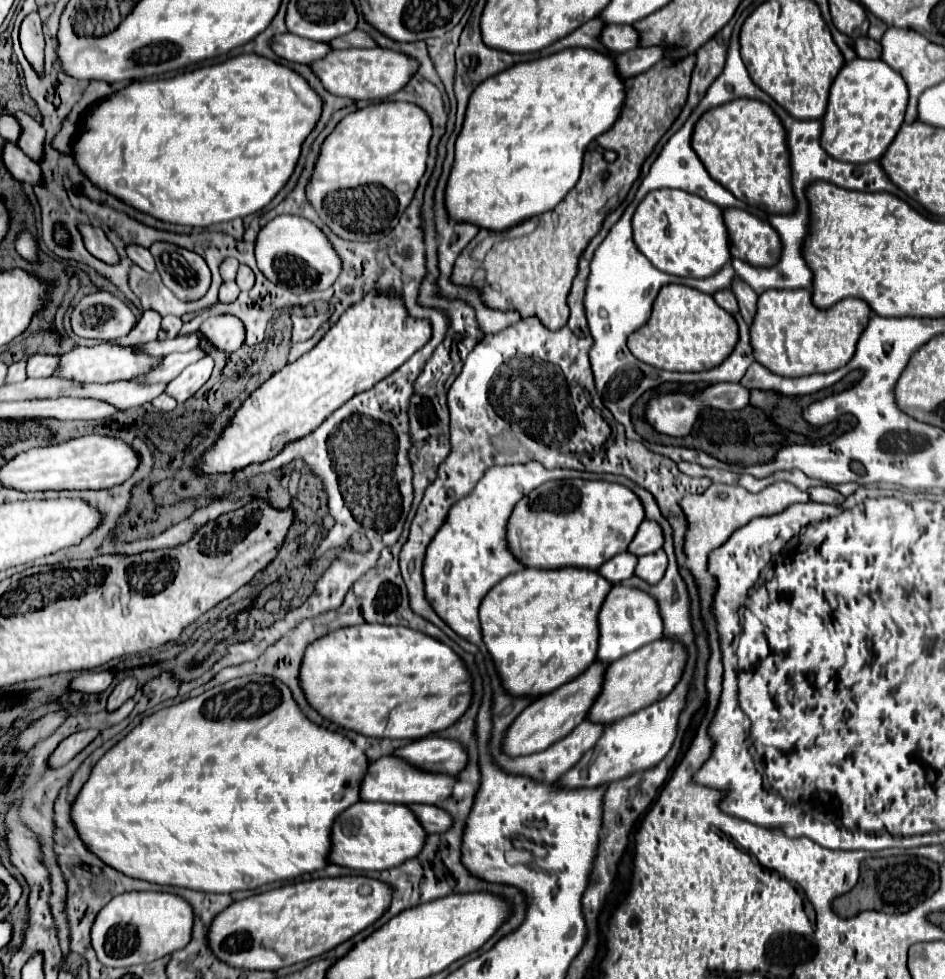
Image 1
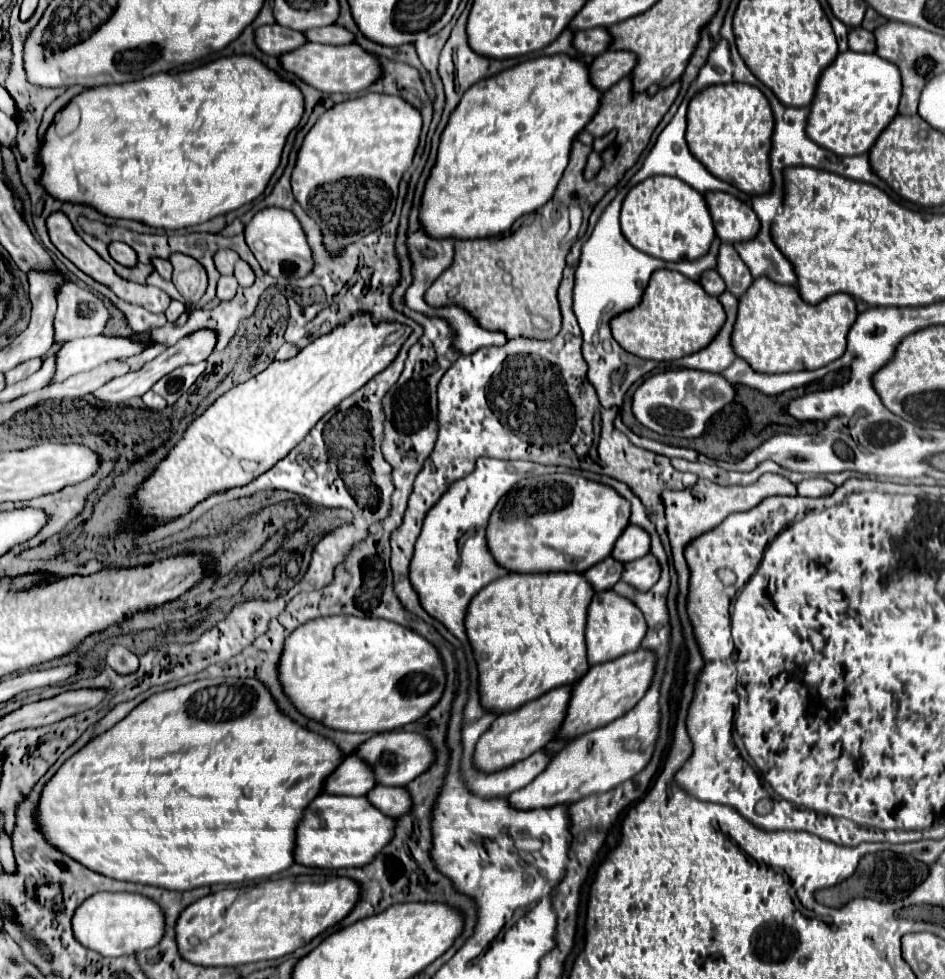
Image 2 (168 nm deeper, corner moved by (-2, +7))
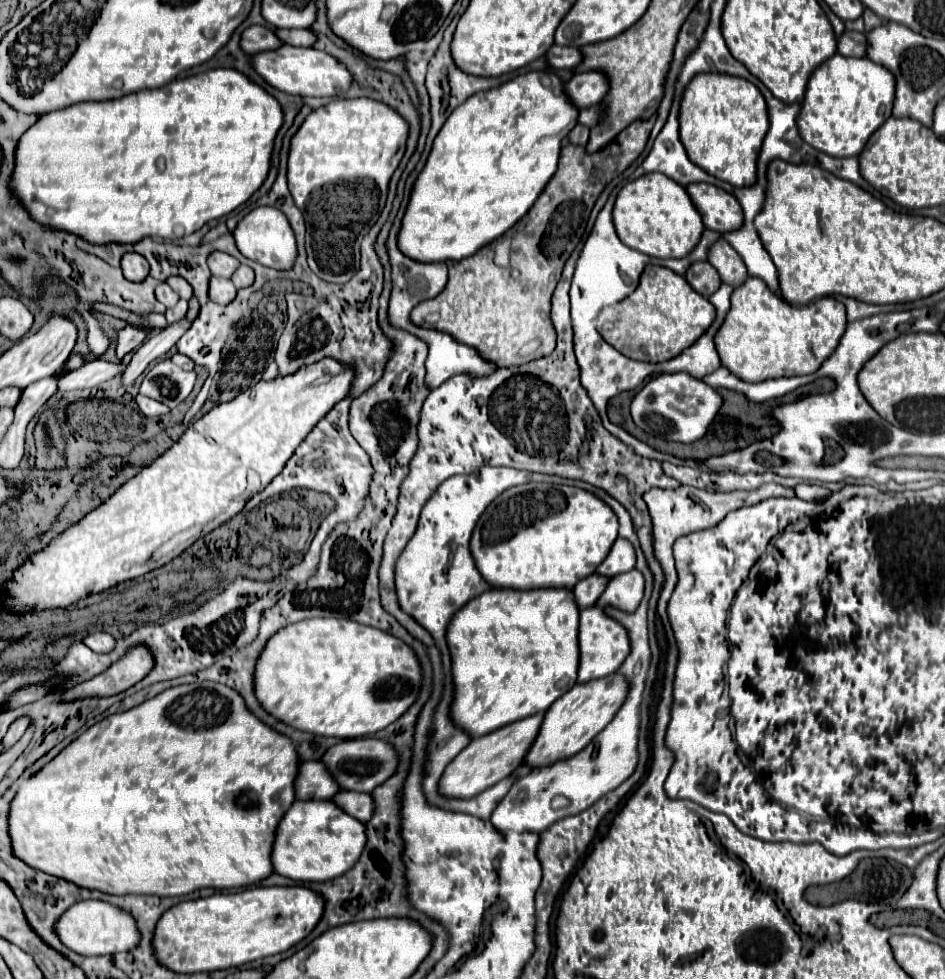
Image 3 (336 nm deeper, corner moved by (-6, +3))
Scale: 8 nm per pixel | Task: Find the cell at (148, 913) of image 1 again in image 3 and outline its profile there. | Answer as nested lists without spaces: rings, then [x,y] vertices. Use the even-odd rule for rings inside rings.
[[[100,900],[76,902],[60,916],[60,920],[56,922],[56,932],[70,950],[82,956],[112,956],[118,952],[130,952],[138,948],[142,938],[136,926],[136,918],[130,912]]]

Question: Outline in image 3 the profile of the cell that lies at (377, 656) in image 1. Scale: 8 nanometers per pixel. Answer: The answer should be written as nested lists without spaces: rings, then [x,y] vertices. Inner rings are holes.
[[[310,618],[282,628],[256,664],[256,696],[264,710],[298,730],[360,738],[396,722],[422,690],[422,666],[400,638],[346,618]]]

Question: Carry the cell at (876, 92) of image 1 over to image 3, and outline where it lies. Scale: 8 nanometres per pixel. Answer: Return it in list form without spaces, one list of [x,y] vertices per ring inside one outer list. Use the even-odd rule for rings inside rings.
[[[834,54],[820,64],[808,80],[806,96],[798,116],[800,136],[820,152],[836,158],[858,156],[868,138],[892,116],[896,80],[890,70],[868,58],[846,58]]]

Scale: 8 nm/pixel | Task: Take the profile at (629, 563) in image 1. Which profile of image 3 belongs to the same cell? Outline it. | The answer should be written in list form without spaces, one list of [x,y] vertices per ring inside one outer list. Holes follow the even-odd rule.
[[[592,574],[592,576],[586,576],[584,580],[580,580],[580,584],[576,584],[576,588],[574,588],[578,606],[580,608],[594,606],[606,586],[608,586],[608,576],[600,576],[600,574]]]

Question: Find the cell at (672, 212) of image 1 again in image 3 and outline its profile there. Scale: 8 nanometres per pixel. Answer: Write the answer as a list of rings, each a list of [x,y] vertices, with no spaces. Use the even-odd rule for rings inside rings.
[[[660,172],[644,174],[620,190],[614,204],[614,226],[626,246],[654,258],[688,256],[698,246],[706,228],[686,188]]]

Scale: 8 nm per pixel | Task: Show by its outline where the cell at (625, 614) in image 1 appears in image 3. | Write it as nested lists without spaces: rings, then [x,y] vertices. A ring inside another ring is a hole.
[[[600,606],[584,608],[580,612],[580,672],[578,682],[588,682],[596,678],[604,678],[616,672],[626,656],[630,654],[630,634],[628,630],[614,618],[610,618]]]

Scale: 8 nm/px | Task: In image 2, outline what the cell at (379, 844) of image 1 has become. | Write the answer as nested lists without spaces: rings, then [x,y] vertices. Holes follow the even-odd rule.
[[[320,794],[300,818],[296,828],[294,862],[308,868],[354,868],[366,866],[390,842],[394,820],[376,810],[364,796]]]

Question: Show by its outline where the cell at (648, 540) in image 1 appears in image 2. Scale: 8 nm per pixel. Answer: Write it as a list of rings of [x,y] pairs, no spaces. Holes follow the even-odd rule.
[[[630,524],[628,528],[624,528],[620,538],[616,540],[610,556],[614,560],[626,564],[626,562],[632,562],[632,560],[646,556],[648,552],[650,552],[650,536],[642,528]]]

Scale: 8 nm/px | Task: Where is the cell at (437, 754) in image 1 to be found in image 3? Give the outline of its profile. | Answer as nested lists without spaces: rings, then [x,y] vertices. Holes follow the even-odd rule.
[[[356,738],[356,740],[344,740],[336,746],[332,746],[324,756],[324,764],[328,764],[332,776],[336,776],[338,784],[344,790],[356,790],[356,792],[372,792],[376,786],[384,784],[400,764],[398,752],[390,742],[384,742],[380,738]]]

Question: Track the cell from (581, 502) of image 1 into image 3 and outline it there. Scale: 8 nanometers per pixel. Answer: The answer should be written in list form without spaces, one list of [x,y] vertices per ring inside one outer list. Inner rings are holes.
[[[528,482],[522,486],[514,486],[508,488],[508,492],[502,492],[490,506],[488,512],[484,512],[484,516],[480,518],[480,524],[476,524],[476,532],[472,534],[472,556],[476,556],[476,564],[480,568],[480,574],[496,588],[514,588],[514,590],[532,590],[532,588],[574,588],[578,580],[582,580],[584,576],[590,576],[596,572],[596,568],[600,566],[600,562],[604,562],[604,558],[608,556],[614,540],[618,538],[618,516],[614,514],[614,510],[600,500],[596,494],[588,492],[588,490],[580,490],[576,486],[564,486],[564,484],[536,484],[536,482]]]

